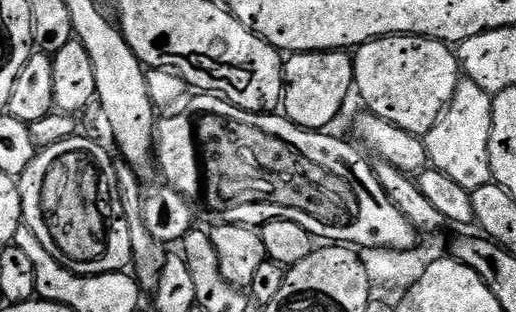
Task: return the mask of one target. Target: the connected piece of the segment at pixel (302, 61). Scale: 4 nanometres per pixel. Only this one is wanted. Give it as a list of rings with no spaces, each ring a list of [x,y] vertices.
[[[348,50],[299,51],[290,54],[283,63],[285,94],[283,114],[295,125],[308,131],[325,131],[345,107],[353,86],[353,55]]]

